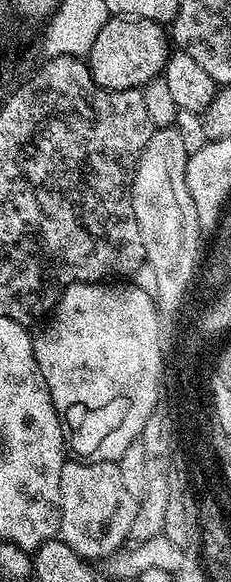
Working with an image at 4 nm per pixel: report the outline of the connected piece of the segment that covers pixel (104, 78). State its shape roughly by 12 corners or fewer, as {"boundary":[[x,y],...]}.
{"boundary":[[111,17],[87,56],[108,91],[158,78],[171,54],[159,23]]}

